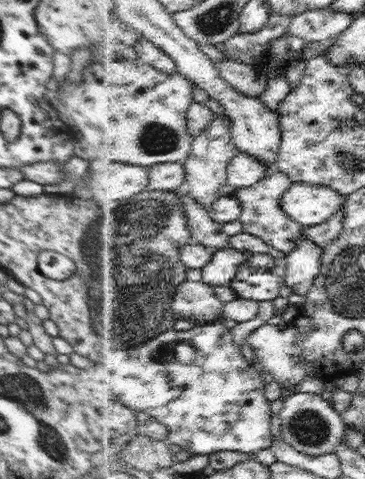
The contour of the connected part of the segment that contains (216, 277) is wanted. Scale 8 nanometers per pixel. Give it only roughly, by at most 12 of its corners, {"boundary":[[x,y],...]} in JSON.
{"boundary":[[231,244],[214,250],[203,281],[232,286],[242,262],[254,262]]}

